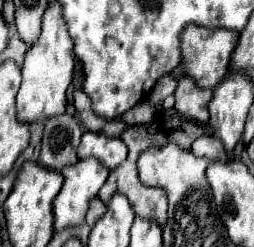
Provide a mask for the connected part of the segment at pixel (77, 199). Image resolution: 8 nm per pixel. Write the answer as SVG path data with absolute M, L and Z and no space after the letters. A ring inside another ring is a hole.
M81 159L75 165L63 167L61 175L65 177L65 183L53 201L55 231L85 223L89 201L97 197L99 189L107 181L109 169L105 165L99 165L99 161Z

